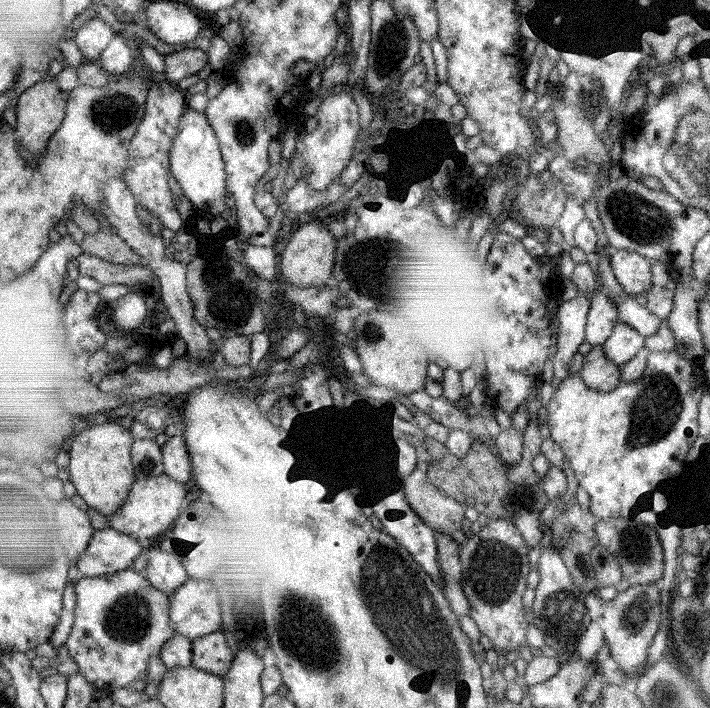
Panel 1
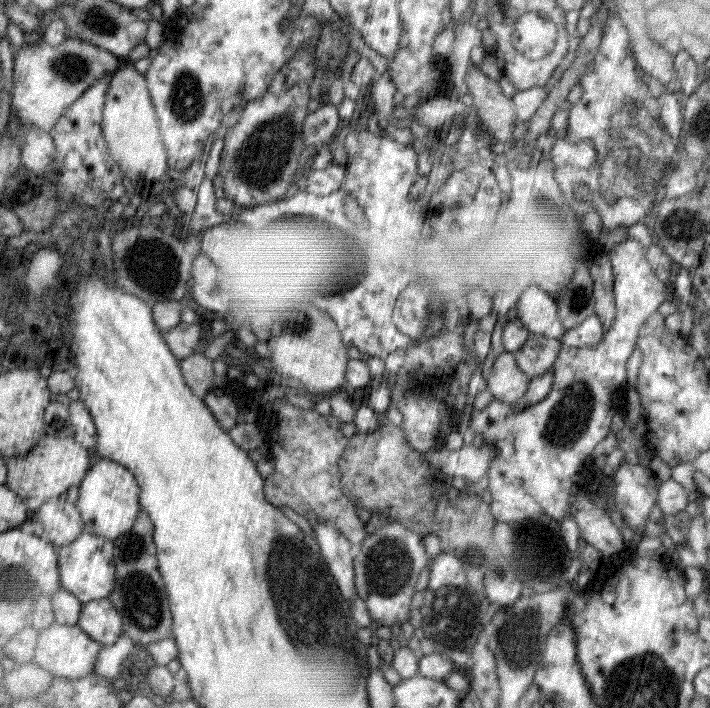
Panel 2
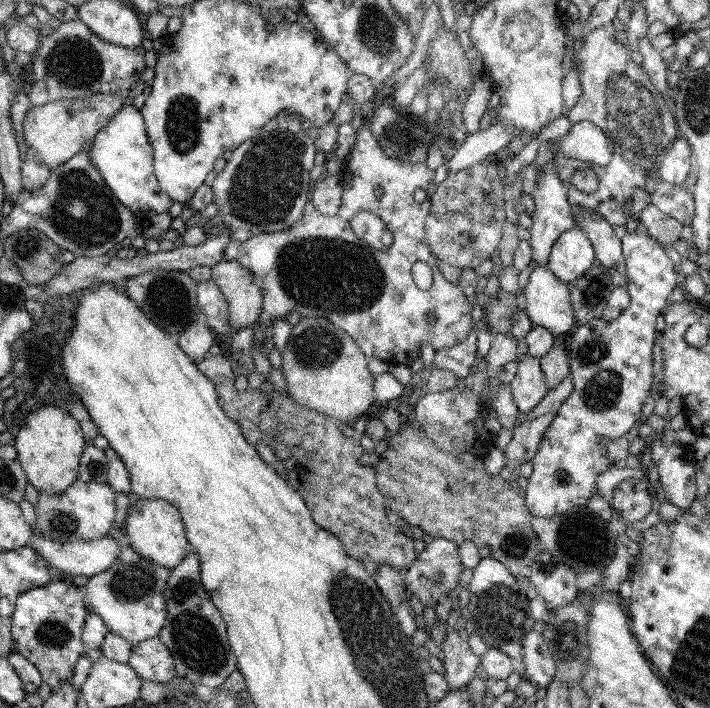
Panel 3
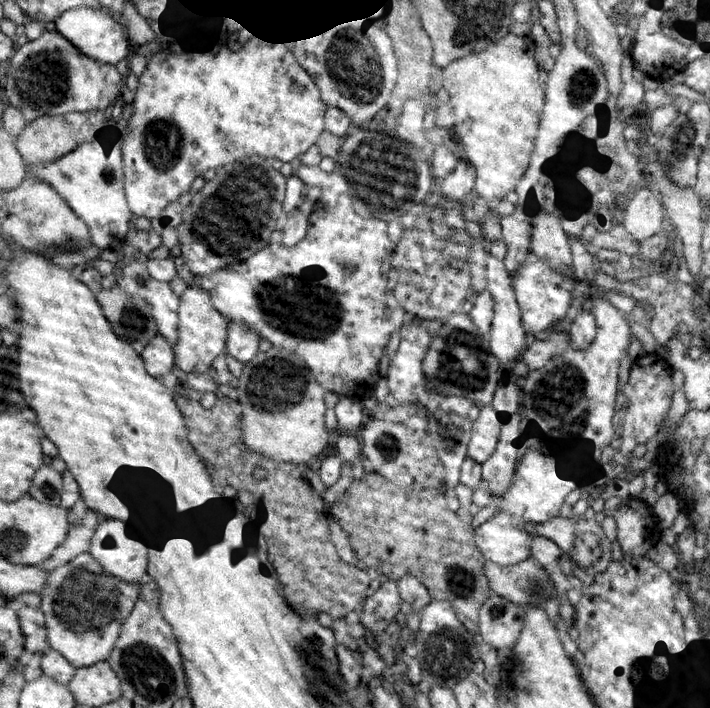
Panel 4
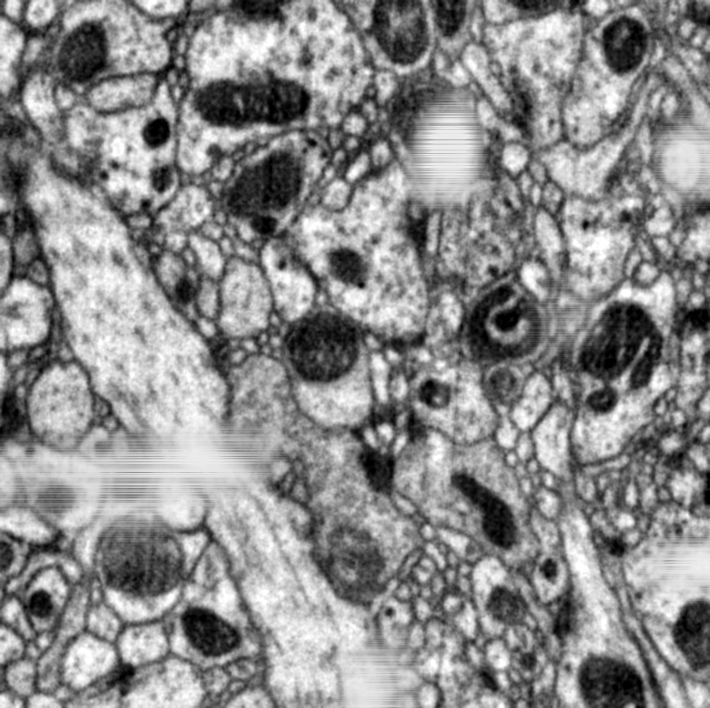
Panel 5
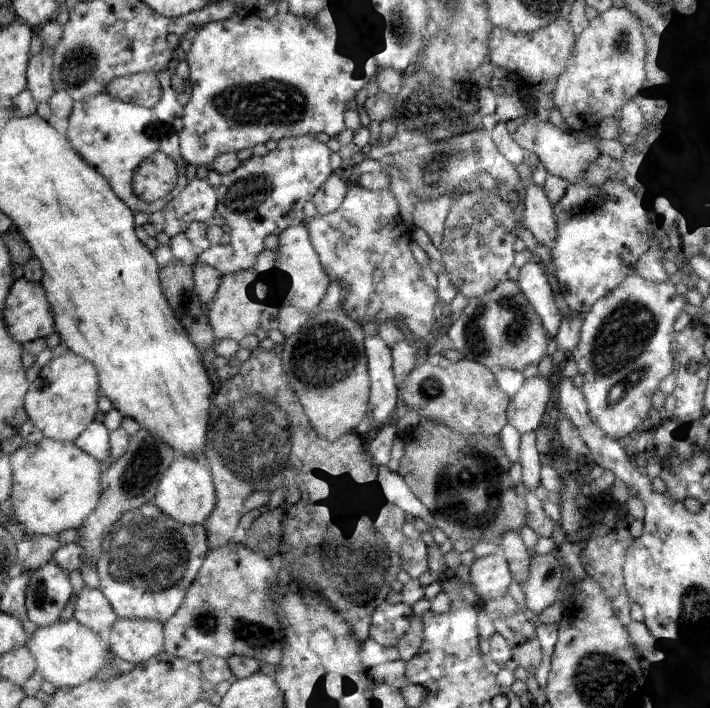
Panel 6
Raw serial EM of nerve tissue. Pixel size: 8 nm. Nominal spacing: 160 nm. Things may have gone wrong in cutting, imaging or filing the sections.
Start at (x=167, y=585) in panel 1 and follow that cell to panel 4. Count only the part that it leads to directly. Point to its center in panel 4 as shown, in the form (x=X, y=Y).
(x=1, y=575)

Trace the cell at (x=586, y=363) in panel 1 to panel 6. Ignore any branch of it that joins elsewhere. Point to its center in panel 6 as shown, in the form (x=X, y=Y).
(x=525, y=409)

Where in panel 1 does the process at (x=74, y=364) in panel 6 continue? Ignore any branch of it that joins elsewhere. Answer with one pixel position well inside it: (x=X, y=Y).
(x=101, y=464)

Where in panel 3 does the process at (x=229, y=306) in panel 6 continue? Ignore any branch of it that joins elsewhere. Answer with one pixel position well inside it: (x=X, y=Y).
(x=244, y=292)

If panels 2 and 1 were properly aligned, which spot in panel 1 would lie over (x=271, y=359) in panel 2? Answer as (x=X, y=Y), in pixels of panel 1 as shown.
(x=352, y=377)

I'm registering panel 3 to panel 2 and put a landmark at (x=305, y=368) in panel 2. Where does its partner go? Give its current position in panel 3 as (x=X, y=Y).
(x=333, y=385)

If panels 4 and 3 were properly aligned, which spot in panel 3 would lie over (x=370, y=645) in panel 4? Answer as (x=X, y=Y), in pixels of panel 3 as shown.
(x=422, y=608)

